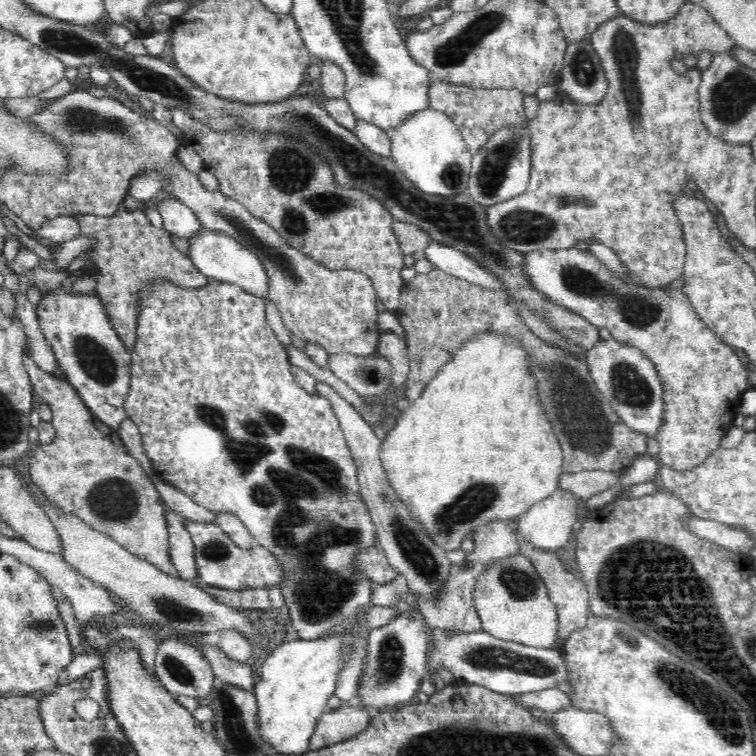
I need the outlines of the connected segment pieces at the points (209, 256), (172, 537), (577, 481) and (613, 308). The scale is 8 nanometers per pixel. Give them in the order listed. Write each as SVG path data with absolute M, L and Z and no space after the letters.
M203 229L202 234L194 240L189 240L187 255L192 259L193 264L201 274L215 282L226 282L226 284L236 285L243 292L250 293L254 297L268 297L269 274L266 271L261 259L251 250L244 248L232 237L226 236L212 229Z
M165 503L169 530L169 554L178 574L184 580L196 581L198 569L195 561L195 546L191 534L182 522L182 515L172 511Z
M597 470L594 472L564 473L559 476L558 487L573 491L579 500L586 500L594 494L612 488L618 474Z
M560 249L560 250L539 250L524 255L524 277L527 278L527 284L530 284L531 288L534 288L535 292L538 292L539 296L543 296L545 300L554 304L554 306L561 306L566 308L569 312L576 314L577 316L584 317L586 320L598 328L606 328L611 332L614 339L617 339L621 343L629 343L630 346L637 347L641 350L648 358L652 359L654 366L657 367L658 373L663 382L663 394L665 395L665 401L667 404L667 417L664 422L664 426L660 428L658 436L656 436L659 442L660 450L657 454L660 466L667 466L670 469L674 469L675 472L690 472L698 465L704 464L709 456L720 447L720 440L724 436L724 432L728 432L728 428L733 426L734 418L739 413L741 405L741 396L750 388L747 384L747 370L742 366L742 362L738 357L736 351L729 344L726 344L712 329L708 329L706 324L702 322L702 319L695 312L694 308L691 308L689 302L687 302L686 296L682 294L682 286L680 283L670 283L664 285L662 288L648 287L640 282L637 282L636 278L631 278L629 274L622 274L616 276L614 272L611 272L601 262L598 257L595 257L591 251L579 250L579 249Z

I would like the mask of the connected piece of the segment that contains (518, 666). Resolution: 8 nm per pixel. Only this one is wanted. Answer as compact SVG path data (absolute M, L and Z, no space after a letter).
M439 628L432 631L432 652L430 664L438 668L452 670L454 676L464 678L466 683L482 686L483 689L495 693L512 695L526 692L542 691L550 688L558 689L560 682L568 682L568 673L563 666L562 654L555 648L538 649L491 636L484 630L468 631L456 636L448 636Z

